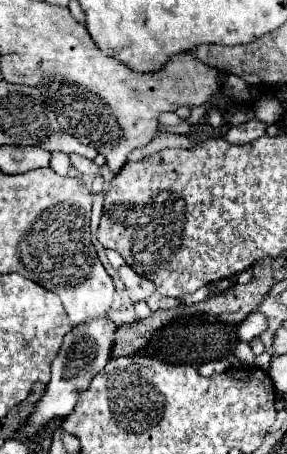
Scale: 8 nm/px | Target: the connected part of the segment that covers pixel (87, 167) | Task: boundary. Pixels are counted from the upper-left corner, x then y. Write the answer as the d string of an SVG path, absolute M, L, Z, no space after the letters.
M71 154L71 164L81 172L81 174L97 174L100 167L97 166L94 161L83 158L79 154Z

